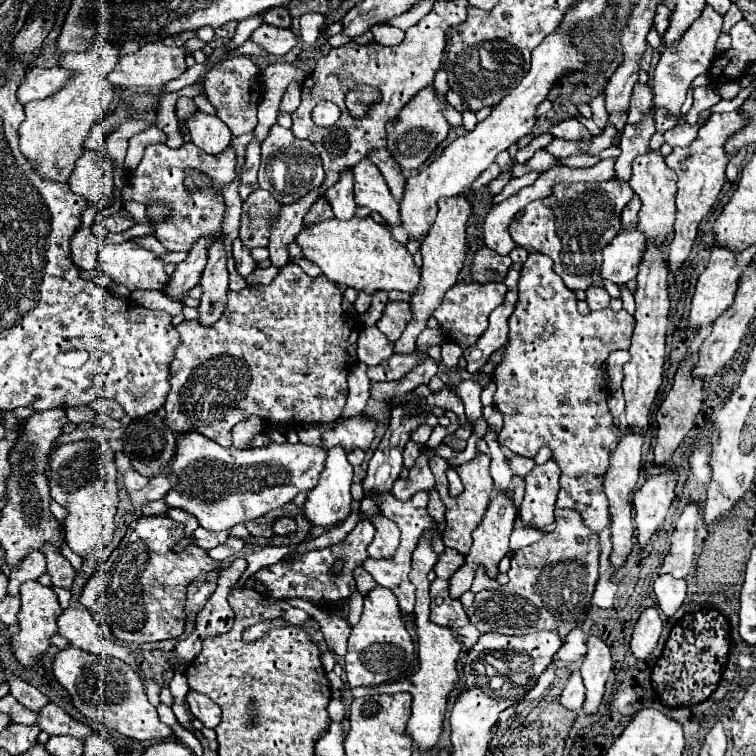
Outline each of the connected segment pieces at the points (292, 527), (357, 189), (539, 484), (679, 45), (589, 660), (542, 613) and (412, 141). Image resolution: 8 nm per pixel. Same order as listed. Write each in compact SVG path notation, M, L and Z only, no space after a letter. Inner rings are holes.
M282 517L274 523L274 533L276 535L290 535L296 531L296 521L294 519L288 519L288 517Z
M366 159L352 169L352 175L356 203L380 213L390 225L400 225L400 205L394 201L394 197L390 197L388 185L378 167Z
M552 459L544 465L536 465L536 489L526 489L524 501L520 505L520 515L524 525L544 527L554 521L558 479L560 479L560 469Z
M706 7L702 15L688 27L688 31L672 47L664 51L654 71L654 111L658 107L666 107L670 115L680 113L690 83L698 75L706 75L706 69L710 69L710 63L716 57L716 41L720 33L722 33L722 15L718 15L712 7Z
M590 637L588 639L588 655L584 659L584 665L580 669L584 685L586 685L586 701L582 711L586 715L594 715L600 707L602 695L604 695L604 685L606 679L612 671L612 657L610 657L610 649L606 647L606 643L598 637Z
M556 509L556 529L546 533L540 541L530 547L522 547L512 557L512 567L508 571L510 583L496 591L476 593L474 605L466 609L470 623L478 627L480 633L502 633L502 635L524 635L534 631L556 631L562 639L576 629L592 607L592 593L598 581L598 557L600 557L600 537L596 531L588 529L582 515L576 509Z
M424 87L410 103L404 105L404 109L400 111L400 117L394 119L390 123L388 131L388 151L390 155L398 161L398 165L404 171L410 169L418 169L420 165L424 165L424 161L434 153L434 149L448 137L450 133L450 123L444 117L444 107L446 107L446 99L436 95L434 87Z

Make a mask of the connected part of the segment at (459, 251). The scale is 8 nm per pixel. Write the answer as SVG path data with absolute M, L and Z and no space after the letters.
M466 193L438 199L438 217L436 217L432 229L428 231L428 237L420 245L424 265L422 265L422 281L420 281L418 289L412 295L414 319L404 329L402 337L394 343L394 349L398 349L398 353L408 353L408 351L416 349L418 333L422 329L426 329L426 321L430 319L434 309L440 305L444 293L450 287L456 285L456 277L458 277L458 273L460 273L460 269L462 269L462 265L466 261L466 225L468 225L470 213L472 213L472 201L470 201L470 197Z

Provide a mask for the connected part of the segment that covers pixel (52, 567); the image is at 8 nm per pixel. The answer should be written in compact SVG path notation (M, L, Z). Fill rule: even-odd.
M44 545L44 555L48 561L48 573L52 577L52 587L62 587L62 589L72 589L74 583L74 569L72 565L64 559L64 555L58 553L52 545Z

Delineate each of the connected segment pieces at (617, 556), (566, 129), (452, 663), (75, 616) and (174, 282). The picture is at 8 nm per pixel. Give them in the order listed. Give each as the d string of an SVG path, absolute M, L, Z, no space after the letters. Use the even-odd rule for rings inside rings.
M626 429L626 435L618 441L616 451L610 457L610 469L604 477L604 487L606 487L606 495L608 495L608 503L610 503L610 517L612 517L612 553L610 553L610 565L616 571L618 567L624 565L626 557L632 551L632 535L634 535L634 527L632 527L632 493L638 481L638 473L640 473L640 449L642 449L644 437L630 433L630 429Z
M566 119L560 121L558 125L550 127L550 135L558 137L558 139L566 139L566 141L582 141L582 139L592 139L590 131L578 121L578 119Z
M436 531L432 533L424 533L422 541L418 543L414 555L412 555L412 571L410 571L410 581L416 587L416 605L414 605L414 615L416 615L416 633L418 633L418 655L420 655L420 669L408 677L406 681L400 683L386 683L386 685L378 685L378 687L355 687L348 690L355 697L364 697L366 695L375 694L394 694L406 692L412 695L412 717L408 721L408 735L414 739L414 743L418 745L418 749L422 753L426 753L428 749L432 749L442 733L442 721L446 715L446 703L448 703L448 693L458 685L458 671L456 671L456 659L460 653L460 643L456 641L456 637L452 635L452 631L448 627L440 627L434 625L430 621L430 583L426 579L426 575L432 571L432 567L438 561L438 555L432 551L432 537L436 535Z
M66 609L58 617L58 635L66 637L72 647L96 653L110 655L126 661L130 657L130 649L114 639L104 639L98 631L98 623L92 619L88 609Z
M202 237L202 241L196 241L188 259L182 261L180 265L176 265L176 271L170 277L170 285L164 291L172 301L182 303L186 299L186 293L200 283L210 241L212 241L212 237Z

